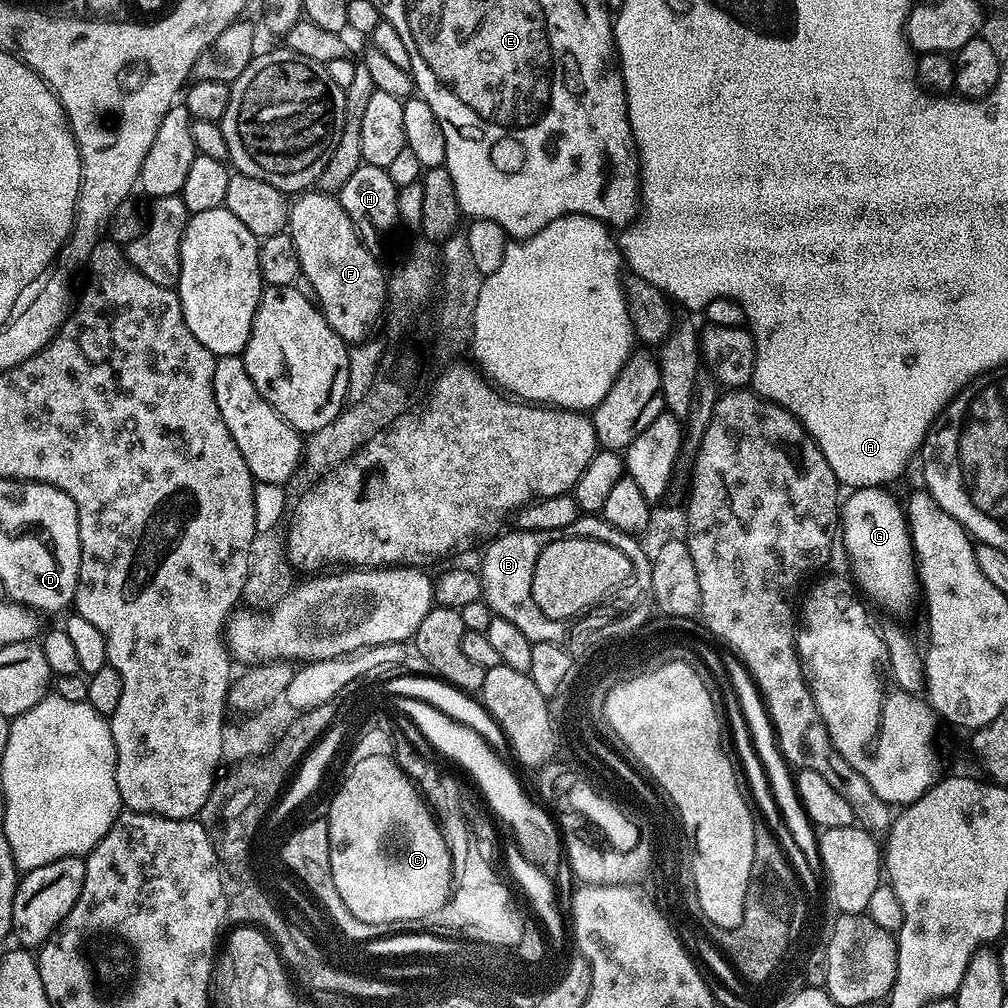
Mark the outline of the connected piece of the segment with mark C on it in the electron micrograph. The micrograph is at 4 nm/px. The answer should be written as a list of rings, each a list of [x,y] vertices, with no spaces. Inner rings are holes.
[[[382,754],[361,755],[361,760],[347,769],[332,796],[330,806],[330,870],[346,910],[362,922],[398,922],[425,918],[448,902],[453,889],[446,883],[450,853],[435,816],[398,765],[388,764]]]

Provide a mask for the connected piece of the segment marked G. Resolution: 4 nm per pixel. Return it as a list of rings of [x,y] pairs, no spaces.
[[[884,486],[849,491],[842,500],[838,528],[842,536],[844,532],[844,552],[852,567],[850,576],[859,591],[888,612],[904,612],[918,596],[918,565],[905,509],[888,491]]]

